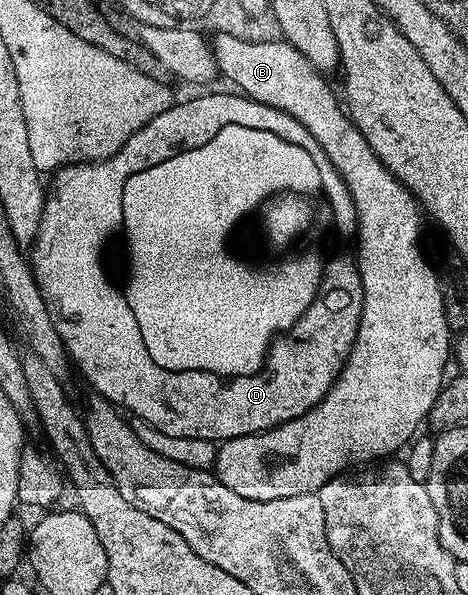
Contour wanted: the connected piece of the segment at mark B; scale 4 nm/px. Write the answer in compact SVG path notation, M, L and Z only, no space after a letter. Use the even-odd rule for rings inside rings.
M214 33L211 45L220 77L234 82L237 85L234 87L245 97L253 98L259 104L267 104L279 112L287 112L287 116L299 120L299 124L311 132L319 148L323 148L335 172L339 172L342 182L349 189L357 213L355 261L365 299L357 338L353 341L349 358L333 387L319 404L315 404L303 416L276 426L274 430L229 438L217 446L217 479L227 484L231 492L239 492L239 496L247 500L279 500L283 496L316 494L323 484L358 464L373 464L396 455L393 453L418 433L417 425L428 419L447 378L445 365L451 362L451 331L445 315L441 278L421 251L422 207L412 192L381 163L379 156L375 156L371 144L367 144L363 132L359 132L349 117L342 99L333 95L325 79L328 77L316 70L291 43L284 40L265 41Z

